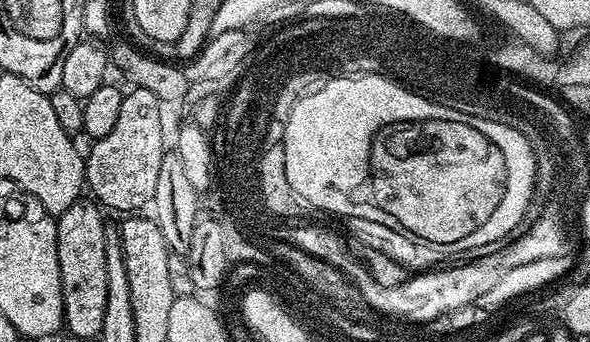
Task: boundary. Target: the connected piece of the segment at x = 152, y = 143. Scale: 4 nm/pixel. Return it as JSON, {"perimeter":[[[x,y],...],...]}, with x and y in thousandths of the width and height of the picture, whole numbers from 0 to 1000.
{"perimeter":[[[224,257],[210,269],[205,327],[192,383],[153,415],[154,439],[144,447],[144,541],[153,573],[176,614],[197,611],[207,629],[222,629],[261,591],[266,512],[273,503],[273,465],[280,444],[276,330],[269,319],[275,319],[273,298],[259,266]]]}

